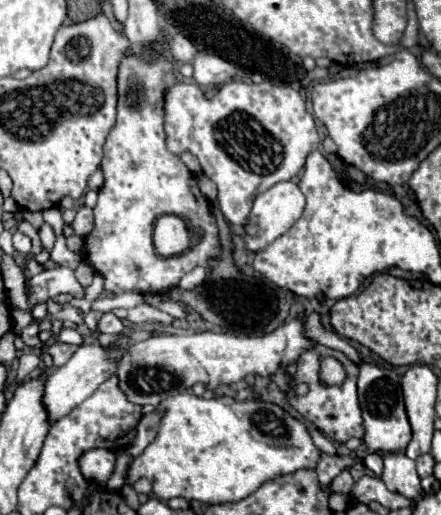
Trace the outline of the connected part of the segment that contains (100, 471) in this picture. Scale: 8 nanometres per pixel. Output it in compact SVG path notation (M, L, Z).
M96 448L96 450L88 450L82 454L80 470L82 470L84 478L88 478L88 480L106 482L114 472L114 462L116 462L114 452Z

